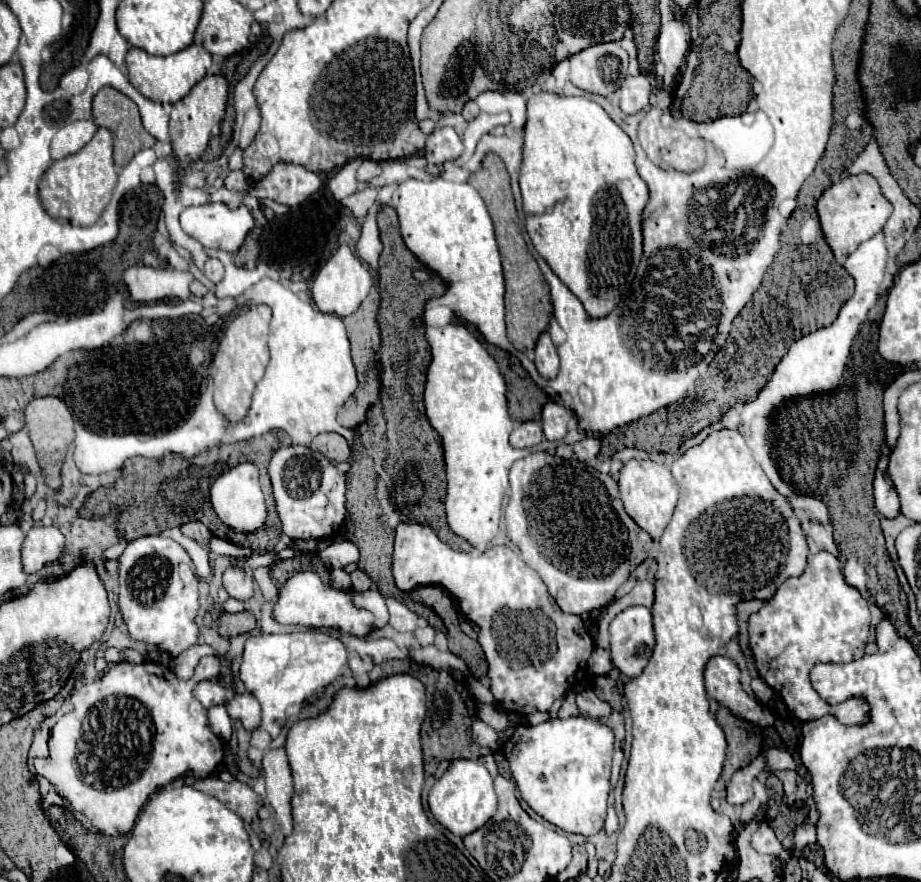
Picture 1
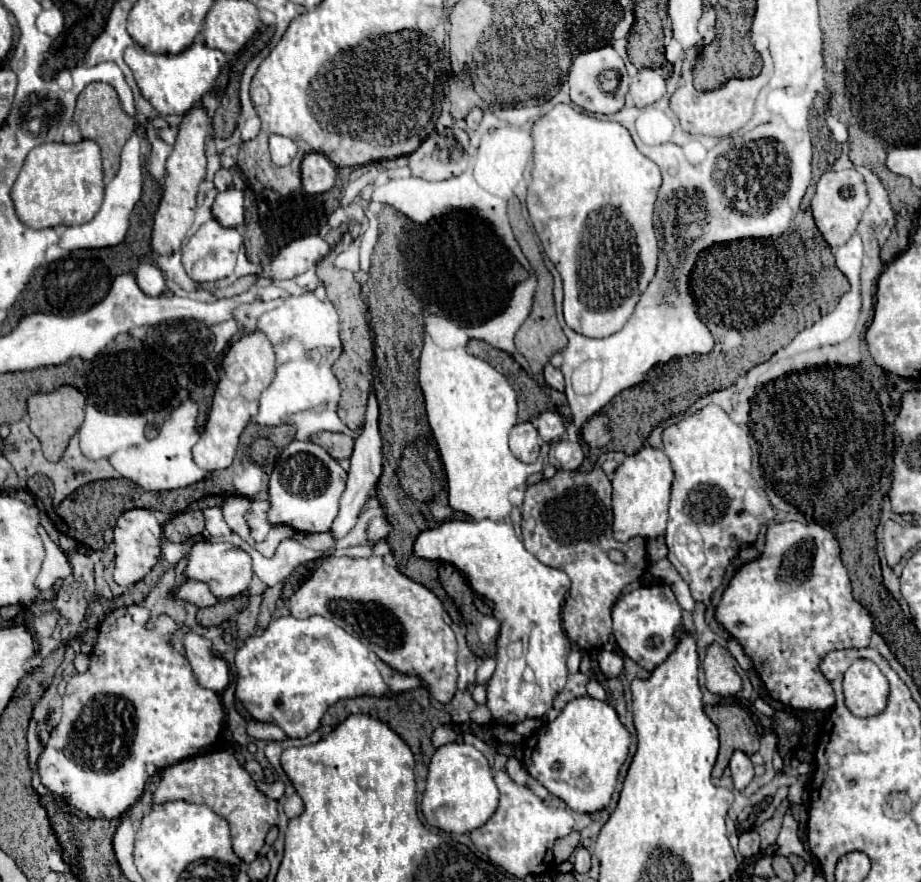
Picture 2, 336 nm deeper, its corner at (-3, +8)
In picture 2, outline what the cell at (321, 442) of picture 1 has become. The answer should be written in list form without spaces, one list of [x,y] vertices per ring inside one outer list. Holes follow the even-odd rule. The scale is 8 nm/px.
[[[317,432],[309,438],[311,442],[319,444],[321,448],[325,448],[329,452],[329,456],[333,456],[335,460],[343,460],[349,458],[353,452],[353,438],[345,436],[345,434],[335,434],[335,432]]]

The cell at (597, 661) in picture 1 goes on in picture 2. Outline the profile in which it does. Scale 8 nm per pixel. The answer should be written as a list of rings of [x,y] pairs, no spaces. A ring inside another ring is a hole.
[[[603,650],[599,654],[599,666],[607,678],[617,678],[623,672],[623,658],[617,652]]]

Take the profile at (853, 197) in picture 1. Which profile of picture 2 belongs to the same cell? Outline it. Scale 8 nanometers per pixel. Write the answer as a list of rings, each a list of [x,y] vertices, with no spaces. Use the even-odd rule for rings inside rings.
[[[847,170],[847,184],[843,186],[835,172],[823,172],[821,180],[817,182],[817,192],[811,200],[811,210],[813,210],[813,218],[817,222],[819,232],[823,234],[823,238],[827,240],[831,248],[843,246],[855,234],[855,228],[867,204],[869,204],[869,196],[867,196],[865,180],[861,174],[857,174],[855,170]]]

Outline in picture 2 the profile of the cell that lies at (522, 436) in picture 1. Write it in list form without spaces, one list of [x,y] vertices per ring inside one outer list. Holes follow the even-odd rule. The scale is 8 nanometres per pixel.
[[[521,422],[511,430],[509,448],[517,460],[533,464],[539,458],[539,434],[531,422]]]

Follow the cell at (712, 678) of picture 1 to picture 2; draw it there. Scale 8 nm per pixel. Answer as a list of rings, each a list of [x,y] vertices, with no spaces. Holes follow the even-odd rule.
[[[711,644],[703,660],[703,670],[705,670],[705,686],[709,692],[729,698],[741,690],[741,678],[733,668],[733,656],[729,654],[727,648]]]

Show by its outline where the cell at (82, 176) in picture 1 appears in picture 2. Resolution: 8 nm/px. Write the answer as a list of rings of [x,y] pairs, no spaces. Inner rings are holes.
[[[91,140],[77,144],[39,144],[35,146],[13,188],[11,200],[15,214],[29,228],[49,228],[57,224],[77,226],[89,222],[103,202],[103,168],[101,150]]]

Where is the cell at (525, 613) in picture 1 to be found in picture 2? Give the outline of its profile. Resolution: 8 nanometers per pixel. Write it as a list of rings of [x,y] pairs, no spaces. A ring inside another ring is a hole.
[[[473,518],[443,522],[441,526],[419,534],[415,540],[415,554],[419,558],[445,560],[453,564],[463,572],[479,596],[493,600],[493,616],[499,620],[501,632],[497,638],[497,668],[487,682],[487,708],[491,710],[491,720],[495,724],[513,726],[527,718],[541,718],[553,706],[553,698],[563,690],[567,680],[565,660],[571,642],[561,626],[561,606],[569,592],[567,574],[547,566],[547,562],[541,564],[533,554],[529,554],[509,522],[476,521]]]

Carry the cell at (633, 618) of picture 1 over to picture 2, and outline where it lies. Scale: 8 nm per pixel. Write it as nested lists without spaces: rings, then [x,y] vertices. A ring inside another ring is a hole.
[[[647,586],[623,594],[613,606],[613,636],[625,656],[645,670],[655,670],[675,650],[675,632],[683,628],[681,608],[669,586]]]

